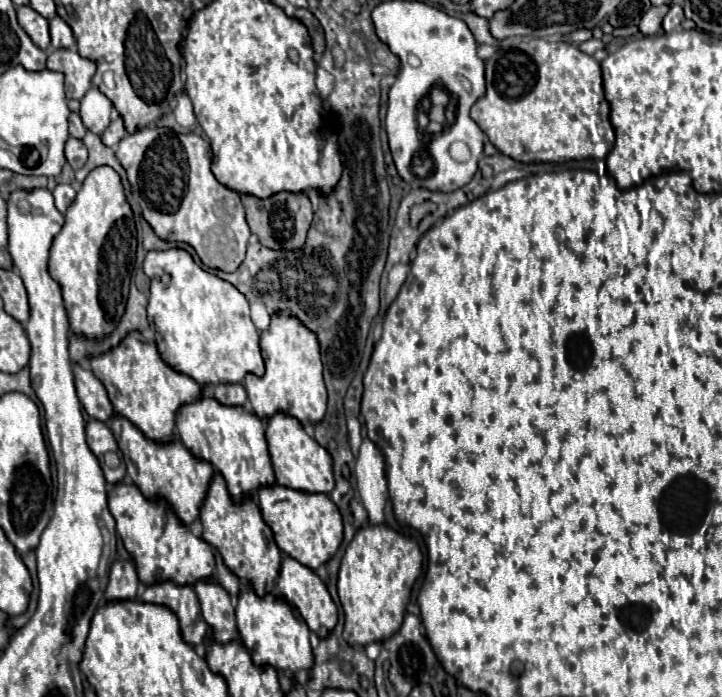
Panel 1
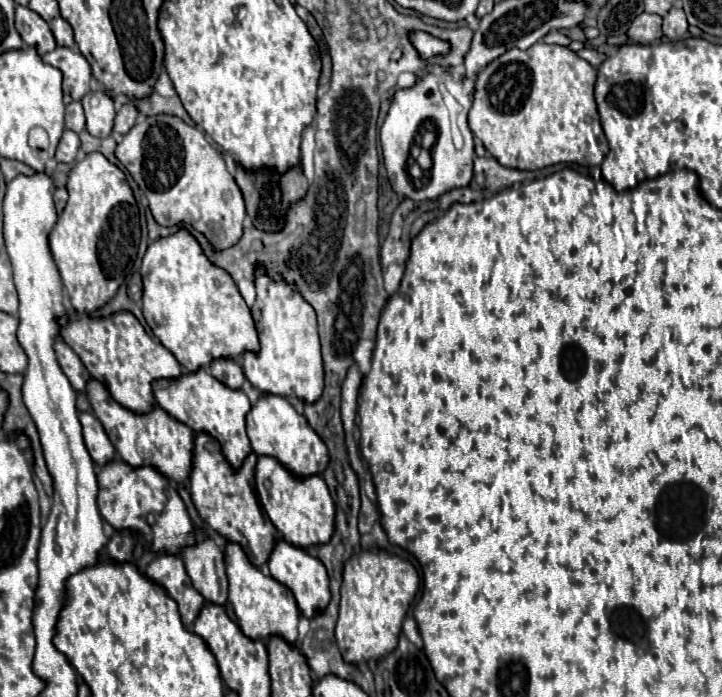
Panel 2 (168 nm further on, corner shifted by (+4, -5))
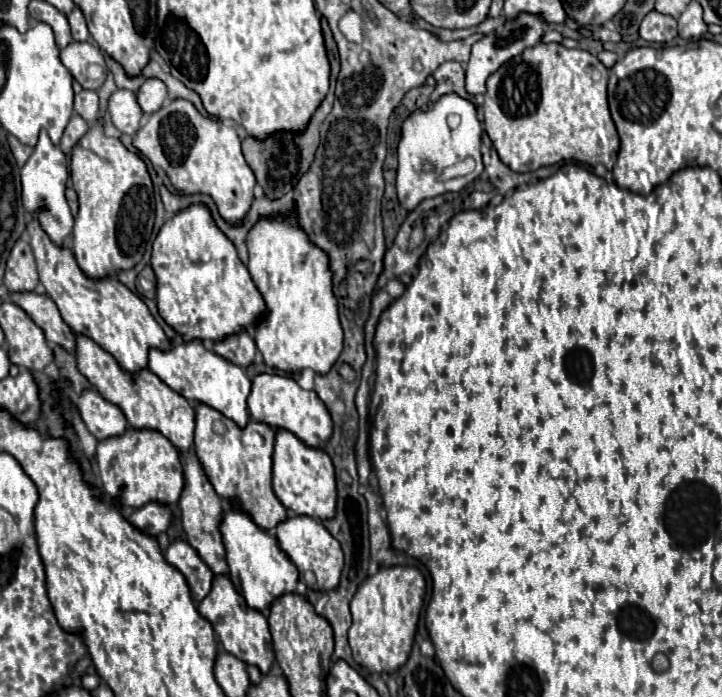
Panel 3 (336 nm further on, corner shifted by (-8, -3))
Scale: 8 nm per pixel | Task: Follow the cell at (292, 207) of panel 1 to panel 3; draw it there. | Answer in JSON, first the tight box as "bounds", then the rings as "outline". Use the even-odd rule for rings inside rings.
{"bounds":[242,32,340,198],"outline":[[[322,32],[324,34],[324,42],[326,42],[326,52],[328,52],[328,60],[330,60],[330,90],[326,94],[326,98],[322,100],[322,104],[318,106],[318,110],[314,112],[314,116],[310,118],[310,124],[300,130],[300,132],[274,132],[270,136],[266,136],[264,140],[258,140],[258,138],[250,138],[246,136],[244,142],[242,142],[242,150],[244,150],[244,156],[246,156],[246,162],[250,164],[250,168],[254,170],[256,174],[256,180],[258,184],[264,188],[264,194],[270,196],[270,198],[278,198],[282,194],[286,194],[300,178],[302,174],[308,170],[308,166],[312,164],[312,158],[314,158],[314,152],[316,152],[316,146],[320,142],[318,138],[318,130],[320,130],[320,124],[322,120],[330,114],[332,110],[332,102],[334,102],[334,84],[336,84],[336,76],[340,72],[340,58],[338,58],[338,48],[336,48],[336,42],[332,38],[332,32]]]}

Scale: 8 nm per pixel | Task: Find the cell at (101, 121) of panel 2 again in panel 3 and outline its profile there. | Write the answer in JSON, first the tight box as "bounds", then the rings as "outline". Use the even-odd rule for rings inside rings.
{"bounds":[108,90,144,136],"outline":[[[116,90],[108,102],[108,112],[112,118],[112,124],[124,132],[134,136],[140,128],[140,120],[144,116],[136,94],[130,90]]]}

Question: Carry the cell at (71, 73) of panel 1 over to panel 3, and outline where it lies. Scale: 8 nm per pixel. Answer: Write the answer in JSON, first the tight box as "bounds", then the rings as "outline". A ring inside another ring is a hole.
{"bounds":[60,42,106,90],"outline":[[[70,42],[60,52],[60,60],[86,90],[98,90],[106,80],[104,54],[90,42]]]}

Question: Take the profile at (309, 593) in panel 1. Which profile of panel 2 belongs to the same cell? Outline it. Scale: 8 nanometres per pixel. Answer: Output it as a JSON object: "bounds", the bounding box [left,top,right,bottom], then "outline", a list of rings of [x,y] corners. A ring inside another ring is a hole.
{"bounds":[268,540,330,620],"outline":[[[278,540],[274,550],[272,550],[272,556],[268,560],[268,568],[270,568],[270,576],[274,580],[278,580],[280,584],[284,584],[286,588],[292,590],[292,594],[298,602],[300,614],[304,618],[310,620],[318,612],[326,610],[326,606],[330,602],[330,580],[328,580],[324,564],[318,558],[314,558],[310,552],[306,552],[302,548],[296,548],[296,546],[292,546],[284,540]]]}

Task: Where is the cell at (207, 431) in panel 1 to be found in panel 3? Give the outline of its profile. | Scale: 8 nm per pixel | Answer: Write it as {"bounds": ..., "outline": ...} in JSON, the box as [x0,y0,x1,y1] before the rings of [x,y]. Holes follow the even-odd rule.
{"bounds":[148,340,250,426],"outline":[[[190,340],[190,342],[182,342],[182,344],[170,342],[168,350],[150,348],[148,368],[164,384],[168,384],[172,390],[182,394],[184,398],[208,404],[210,408],[232,418],[238,426],[246,426],[246,422],[250,418],[248,410],[246,410],[246,400],[250,394],[250,378],[238,364],[232,364],[226,358],[220,358],[212,350],[204,348],[202,340]]]}

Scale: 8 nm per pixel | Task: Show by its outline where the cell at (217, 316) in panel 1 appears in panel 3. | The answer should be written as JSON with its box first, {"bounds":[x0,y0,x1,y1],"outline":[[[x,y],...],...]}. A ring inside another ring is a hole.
{"bounds":[150,204,266,340],"outline":[[[190,204],[162,224],[152,244],[150,264],[158,280],[156,302],[160,316],[184,340],[224,340],[256,324],[266,312],[262,294],[238,258],[236,246],[216,226],[206,204]]]}

